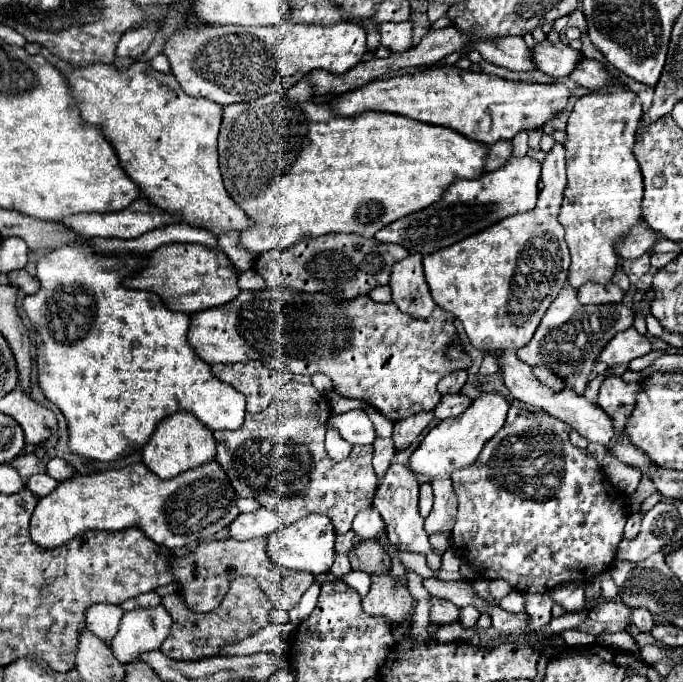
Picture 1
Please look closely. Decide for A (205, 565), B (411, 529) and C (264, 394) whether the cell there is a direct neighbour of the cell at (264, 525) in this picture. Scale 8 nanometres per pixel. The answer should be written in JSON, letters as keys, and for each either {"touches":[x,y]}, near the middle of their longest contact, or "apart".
{"A":{"touches":[246,539]},"B":"apart","C":"apart"}

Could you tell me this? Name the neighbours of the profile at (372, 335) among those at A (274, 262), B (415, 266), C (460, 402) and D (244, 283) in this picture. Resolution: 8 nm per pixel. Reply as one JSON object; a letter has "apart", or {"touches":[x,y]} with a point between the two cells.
{"A":{"touches":[319,293]},"B":{"touches":[410,315]},"C":{"touches":[437,404]},"D":{"touches":[253,290]}}

